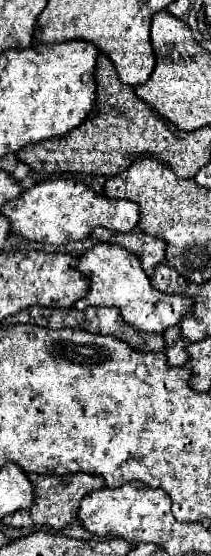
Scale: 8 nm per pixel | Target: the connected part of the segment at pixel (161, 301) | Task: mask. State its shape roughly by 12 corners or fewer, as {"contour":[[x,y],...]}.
{"contour":[[97,242],[75,266],[91,284],[73,304],[115,306],[163,334],[191,298],[155,290],[135,254]]}

